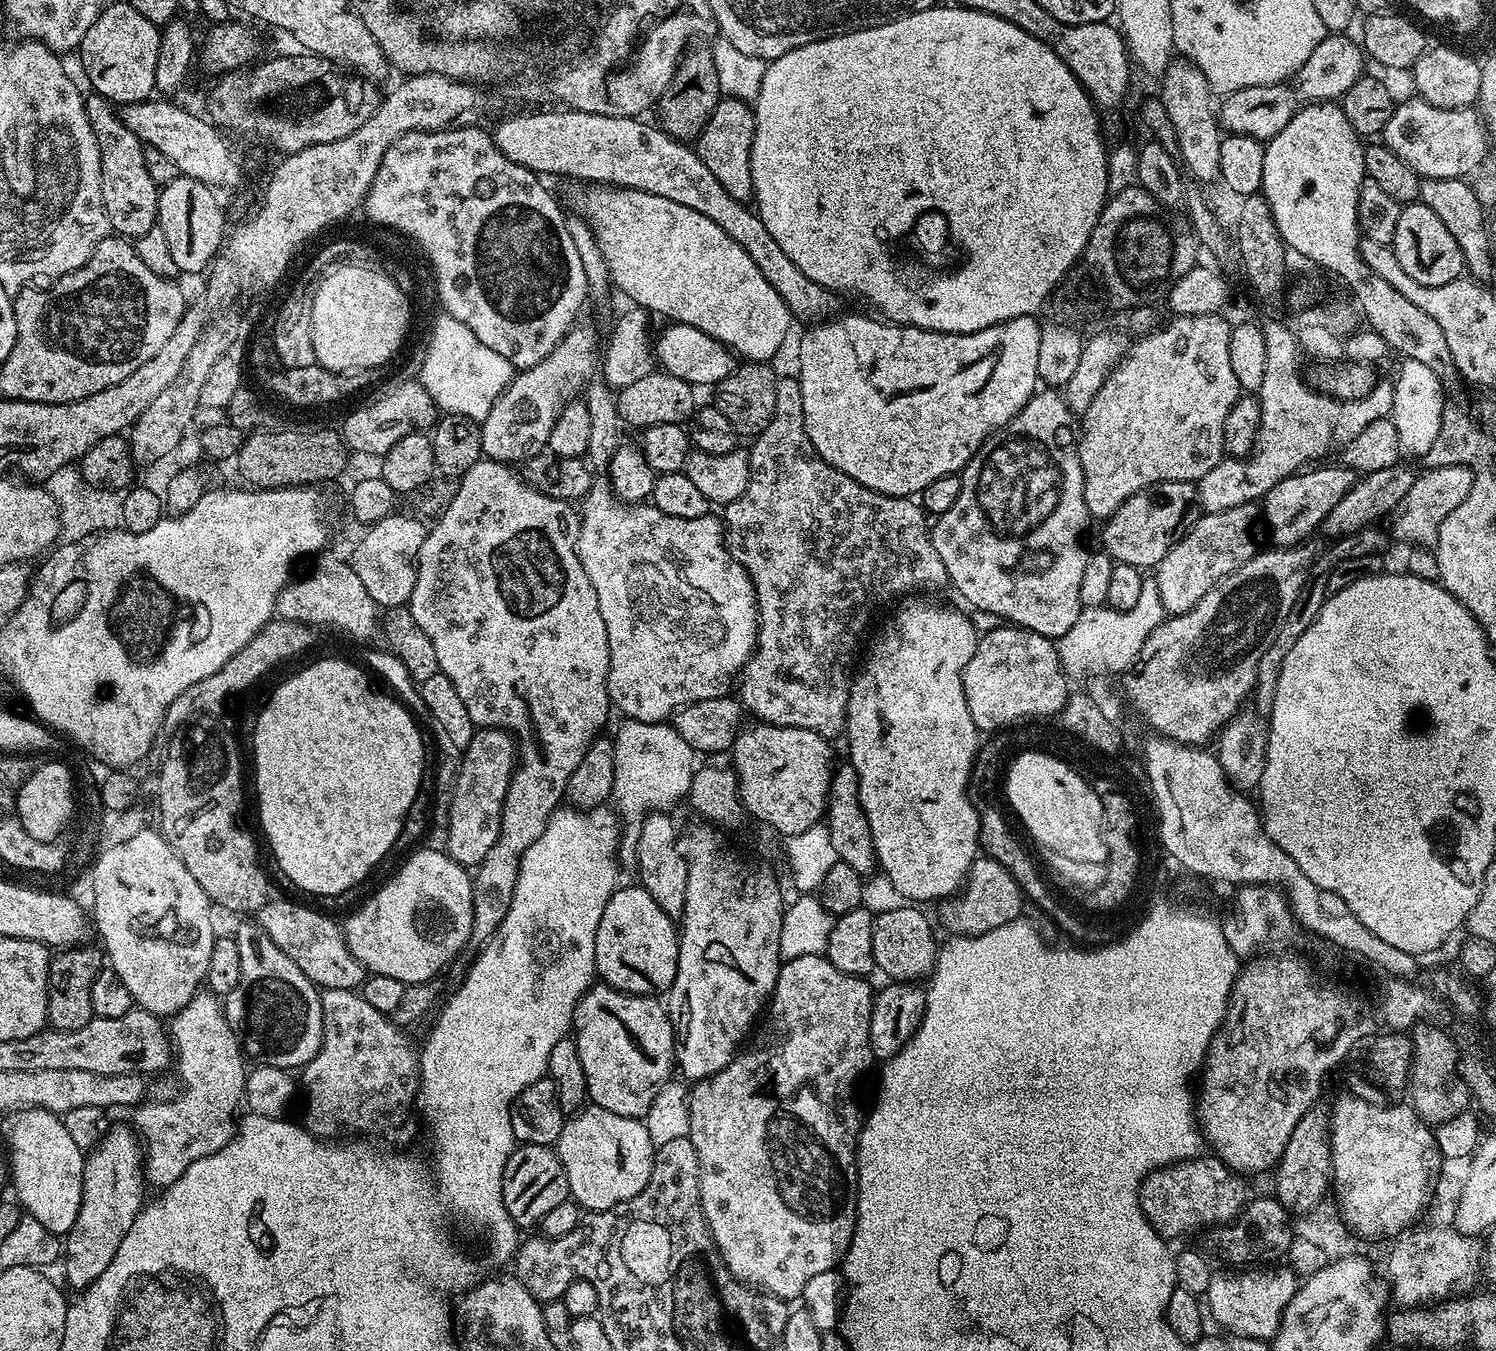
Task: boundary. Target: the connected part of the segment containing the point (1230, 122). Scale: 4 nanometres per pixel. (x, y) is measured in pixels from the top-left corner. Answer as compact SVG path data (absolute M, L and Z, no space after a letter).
M1344 34L1325 35L1324 40L1318 42L1318 46L1314 46L1314 54L1310 54L1308 61L1296 71L1290 82L1270 86L1252 86L1246 90L1227 93L1221 99L1224 101L1221 104L1219 101L1218 104L1218 123L1221 129L1228 134L1246 134L1250 138L1267 142L1272 140L1274 134L1278 134L1278 130L1282 130L1282 126L1286 126L1286 122L1290 122L1290 118L1294 118L1294 114L1299 112L1305 104L1339 101L1344 92L1350 90L1350 86L1354 86L1354 82L1360 79L1365 71L1364 64L1366 65L1366 56L1361 45L1357 41L1355 44L1354 41L1347 40L1348 38Z

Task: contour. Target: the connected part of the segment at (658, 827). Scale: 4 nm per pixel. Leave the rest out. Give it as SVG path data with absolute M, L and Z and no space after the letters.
M667 811L650 812L642 822L642 834L638 836L638 846L636 847L636 866L635 871L640 872L639 887L646 890L646 894L650 894L650 898L654 898L654 902L658 902L658 906L662 906L662 910L666 910L666 914L672 920L677 922L684 919L684 907L686 906L686 878L688 877L688 864L684 861L684 853L682 851L681 841L676 840L676 824L668 817Z

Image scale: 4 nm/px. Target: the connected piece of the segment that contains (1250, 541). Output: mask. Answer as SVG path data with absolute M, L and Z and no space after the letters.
M1255 503L1234 506L1230 510L1221 512L1204 512L1201 517L1201 520L1188 533L1185 531L1173 543L1166 558L1162 558L1162 562L1157 564L1154 569L1154 579L1158 586L1158 594L1162 598L1165 613L1179 614L1190 610L1202 598L1202 594L1209 592L1215 584L1225 580L1230 573L1237 572L1258 551L1256 540L1252 537L1252 527L1255 526L1256 520L1258 524L1258 508Z

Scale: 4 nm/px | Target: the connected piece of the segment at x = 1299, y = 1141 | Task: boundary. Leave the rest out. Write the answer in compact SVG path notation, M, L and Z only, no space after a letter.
M1318 1102L1294 1126L1294 1134L1290 1134L1290 1142L1286 1142L1286 1150L1280 1163L1274 1170L1276 1175L1275 1199L1290 1214L1303 1214L1314 1210L1329 1195L1332 1182L1332 1113L1329 1105Z

